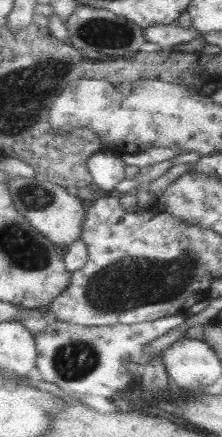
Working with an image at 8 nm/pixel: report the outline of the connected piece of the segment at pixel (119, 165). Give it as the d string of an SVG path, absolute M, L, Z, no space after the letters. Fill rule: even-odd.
M108 149L92 154L86 160L91 186L100 194L111 191L123 179L124 162Z

